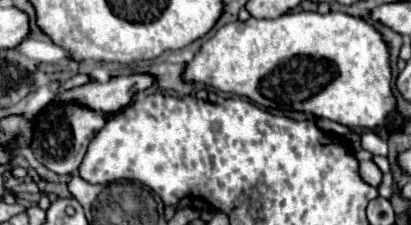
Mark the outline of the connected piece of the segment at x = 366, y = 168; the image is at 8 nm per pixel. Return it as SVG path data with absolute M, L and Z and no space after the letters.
M360 161L360 177L368 185L378 185L382 181L382 173L372 161Z

